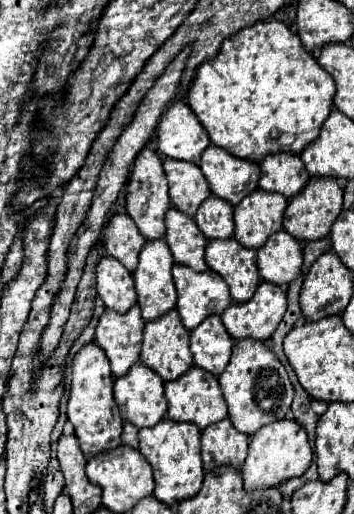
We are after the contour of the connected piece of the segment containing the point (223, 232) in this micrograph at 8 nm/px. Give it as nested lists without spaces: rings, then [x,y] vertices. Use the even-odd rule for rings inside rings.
[[[208,197],[194,217],[208,239],[230,239],[234,235],[234,207],[218,197]]]

